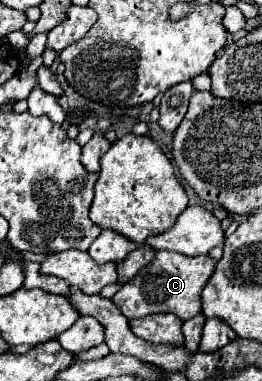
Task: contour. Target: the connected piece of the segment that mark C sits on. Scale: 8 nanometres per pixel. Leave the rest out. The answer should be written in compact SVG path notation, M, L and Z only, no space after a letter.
M157 251L155 259L145 265L129 283L125 283L111 301L127 319L139 319L151 313L173 313L181 321L187 321L201 313L201 291L213 275L215 265L217 261L209 255L185 257L181 253Z

